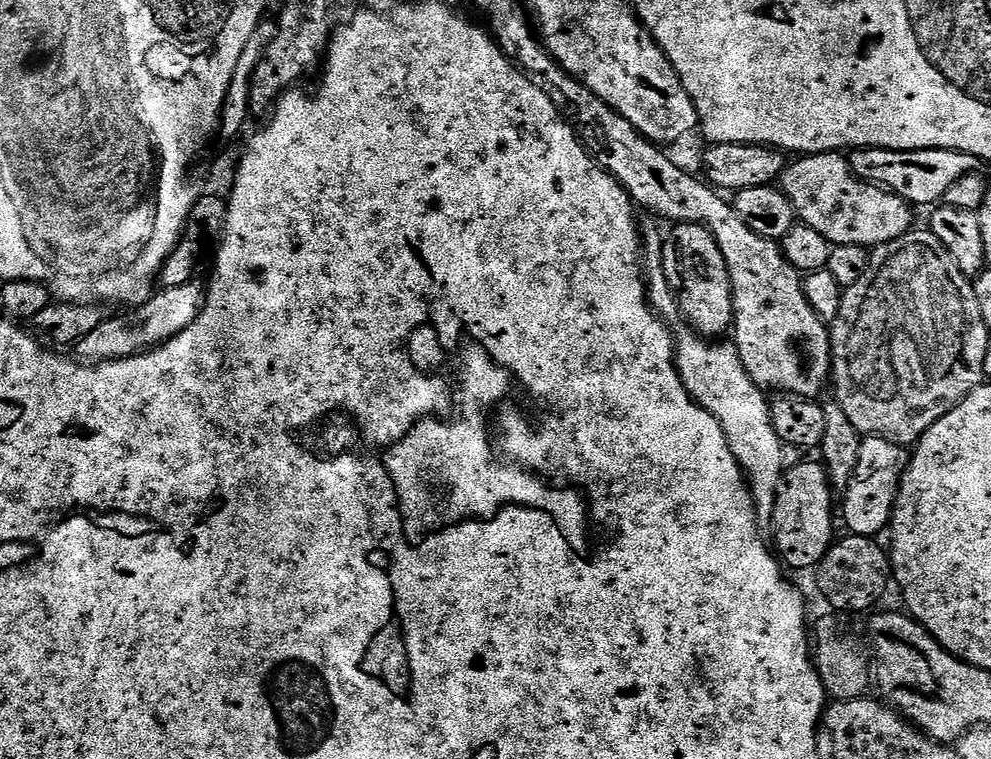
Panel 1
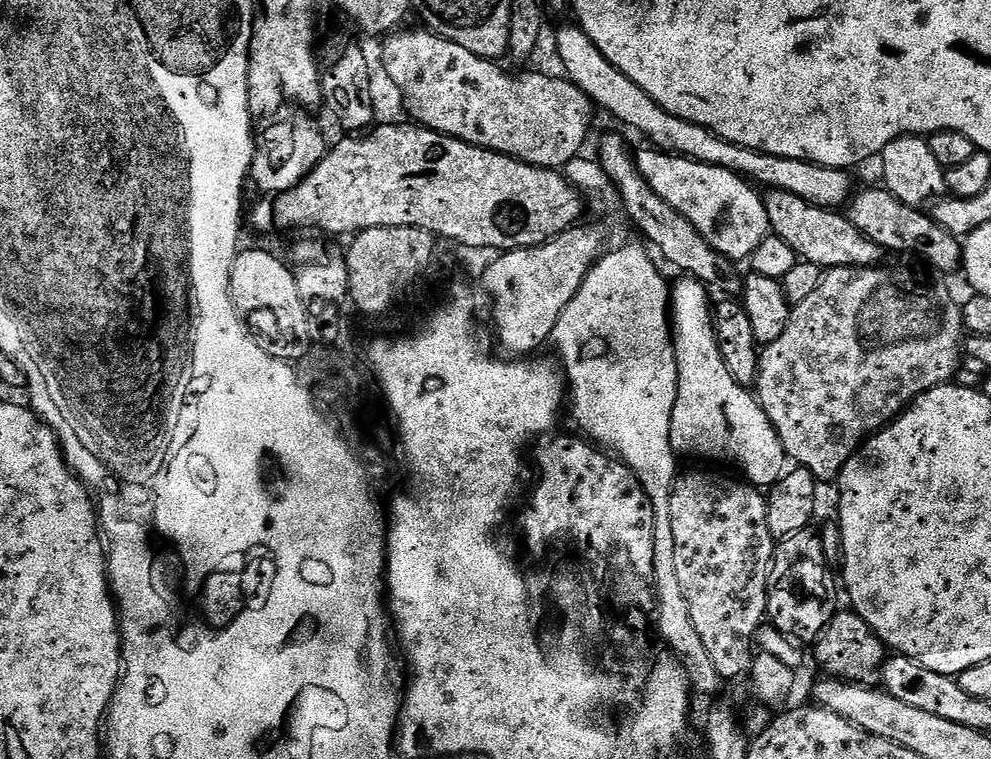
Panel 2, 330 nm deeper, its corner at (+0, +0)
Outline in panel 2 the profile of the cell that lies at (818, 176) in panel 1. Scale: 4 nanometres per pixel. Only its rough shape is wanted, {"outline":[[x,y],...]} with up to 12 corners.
{"outline":[[649,149],[651,189],[714,250],[747,261],[770,232],[736,172]]}

